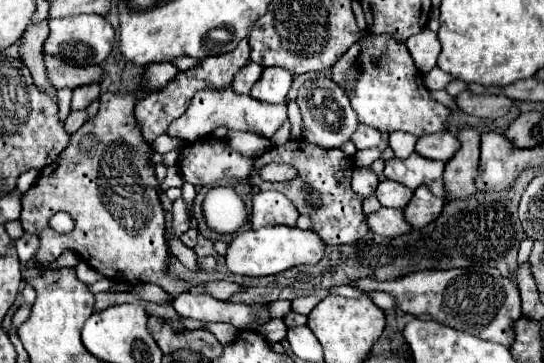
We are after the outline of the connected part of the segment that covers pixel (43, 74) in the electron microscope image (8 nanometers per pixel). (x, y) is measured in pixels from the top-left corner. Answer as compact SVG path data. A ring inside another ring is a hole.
M47 19L37 21L37 23L31 21L27 25L23 37L19 39L19 59L31 71L33 83L37 83L37 87L41 91L45 91L45 95L57 97L57 89L47 77L47 69L45 69L45 61L43 61L43 49L41 49L47 35L49 35Z

